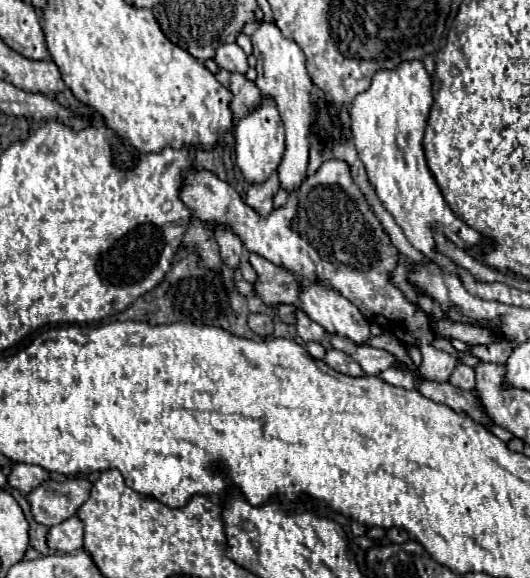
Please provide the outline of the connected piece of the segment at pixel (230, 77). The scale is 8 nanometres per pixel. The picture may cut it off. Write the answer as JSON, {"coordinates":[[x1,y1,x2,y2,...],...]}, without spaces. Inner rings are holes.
{"coordinates":[[218,70,216,72,216,80,220,84,224,84,232,92,230,110,234,114,234,120,240,120,248,112,252,112,256,108,256,104,260,102,260,90,256,88,254,82,246,80,244,74,228,72,228,70]]}

